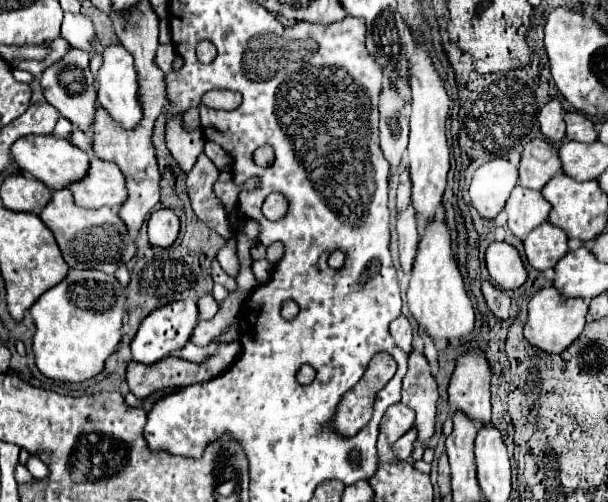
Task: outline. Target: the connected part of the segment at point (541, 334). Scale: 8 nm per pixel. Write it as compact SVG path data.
M555 286L541 288L531 300L529 300L529 318L523 328L523 334L529 344L545 350L561 354L573 340L579 338L585 326L587 316L587 302L581 298L563 298L561 292L557 292Z

